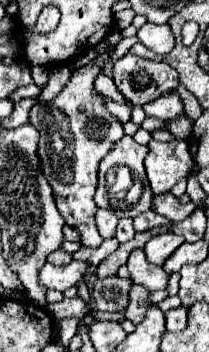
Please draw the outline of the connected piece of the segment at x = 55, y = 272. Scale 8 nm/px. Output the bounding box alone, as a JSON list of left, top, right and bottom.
[39,260,87,290]

